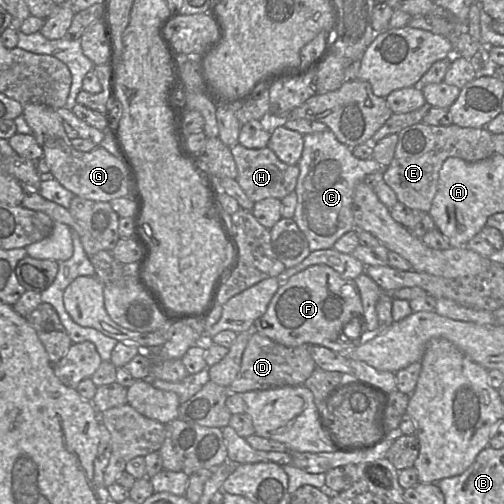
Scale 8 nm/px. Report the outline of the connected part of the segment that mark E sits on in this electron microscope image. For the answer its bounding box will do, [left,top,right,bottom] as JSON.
[383,122,495,212]

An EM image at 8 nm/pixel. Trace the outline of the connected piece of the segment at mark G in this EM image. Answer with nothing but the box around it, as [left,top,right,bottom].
[23,103,131,202]

